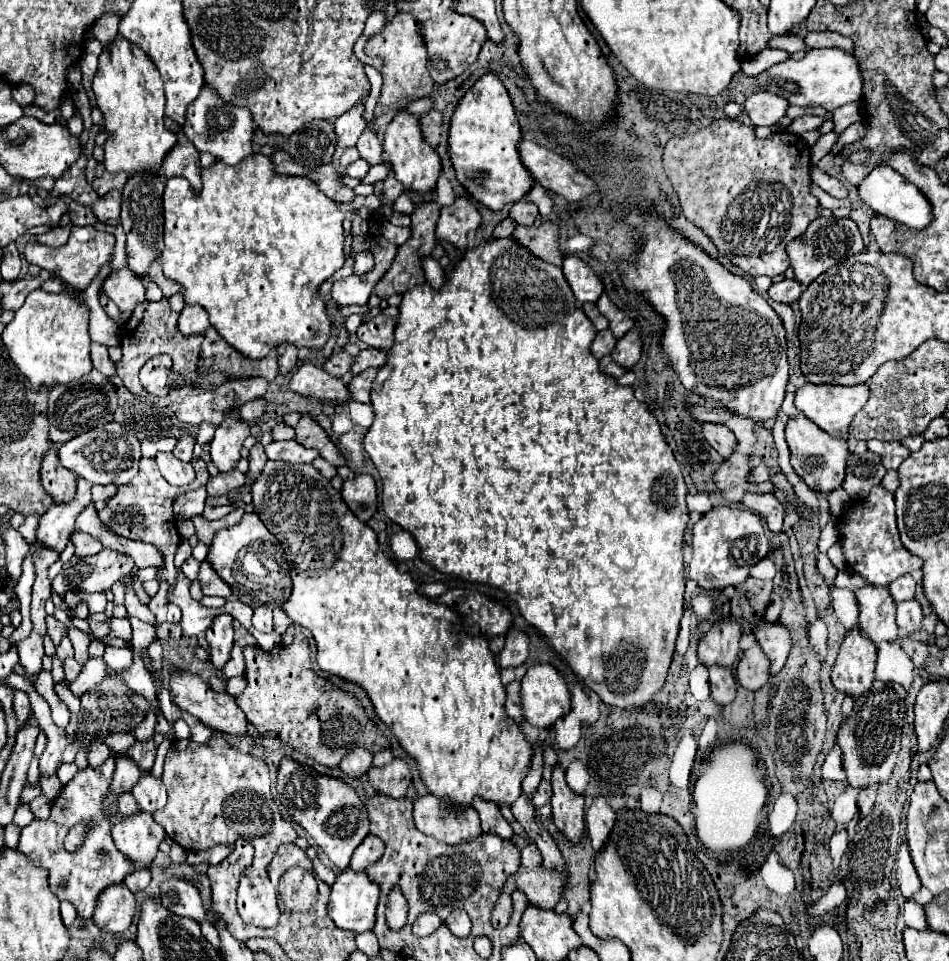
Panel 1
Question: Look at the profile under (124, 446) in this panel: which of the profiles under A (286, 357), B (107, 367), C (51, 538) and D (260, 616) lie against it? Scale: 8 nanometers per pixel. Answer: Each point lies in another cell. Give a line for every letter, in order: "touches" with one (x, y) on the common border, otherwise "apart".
A: apart
B: apart
C: touches (85, 479)
D: apart

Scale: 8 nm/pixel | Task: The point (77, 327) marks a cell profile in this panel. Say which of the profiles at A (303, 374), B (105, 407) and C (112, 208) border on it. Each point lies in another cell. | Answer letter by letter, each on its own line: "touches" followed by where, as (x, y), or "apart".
A: apart
B: touches (71, 381)
C: apart

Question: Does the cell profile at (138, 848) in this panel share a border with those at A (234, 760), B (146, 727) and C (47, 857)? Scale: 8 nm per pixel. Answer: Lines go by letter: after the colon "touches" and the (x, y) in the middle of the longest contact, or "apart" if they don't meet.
A: touches (160, 825)
B: apart
C: touches (123, 853)

